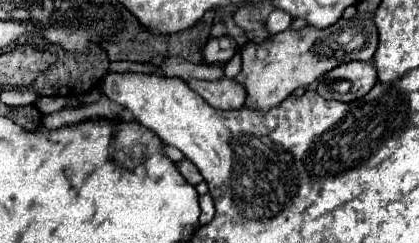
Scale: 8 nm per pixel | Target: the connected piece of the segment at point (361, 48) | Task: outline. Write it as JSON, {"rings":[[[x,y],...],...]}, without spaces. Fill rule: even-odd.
{"rings":[[[351,18],[337,20],[333,26],[317,30],[307,26],[303,30],[285,30],[271,36],[263,44],[247,42],[241,46],[243,70],[235,78],[239,84],[247,88],[245,106],[253,110],[269,110],[271,106],[279,106],[287,96],[291,96],[299,86],[309,86],[321,74],[333,70],[341,62],[349,60],[371,60],[377,52],[379,34],[373,20],[367,18]],[[265,50],[267,56],[259,58],[257,52]]]}

